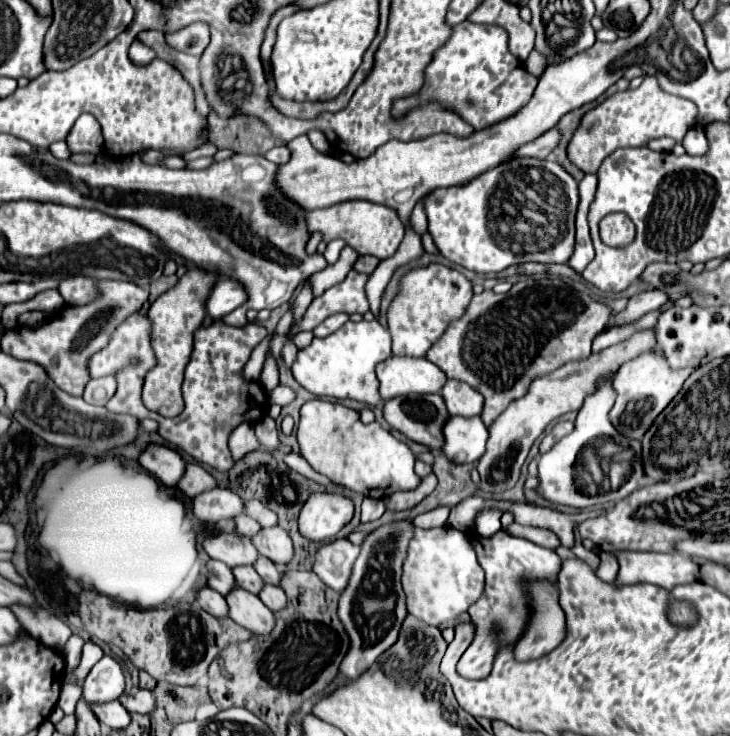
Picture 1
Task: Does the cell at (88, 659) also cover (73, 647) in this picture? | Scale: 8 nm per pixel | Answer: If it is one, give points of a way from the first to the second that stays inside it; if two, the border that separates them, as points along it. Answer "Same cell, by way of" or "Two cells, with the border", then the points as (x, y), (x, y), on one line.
Two cells, with the border (69, 674), (72, 670), (74, 670), (77, 667), (77, 664), (79, 664), (79, 660), (81, 660), (82, 656), (83, 644), (85, 644), (85, 642)

